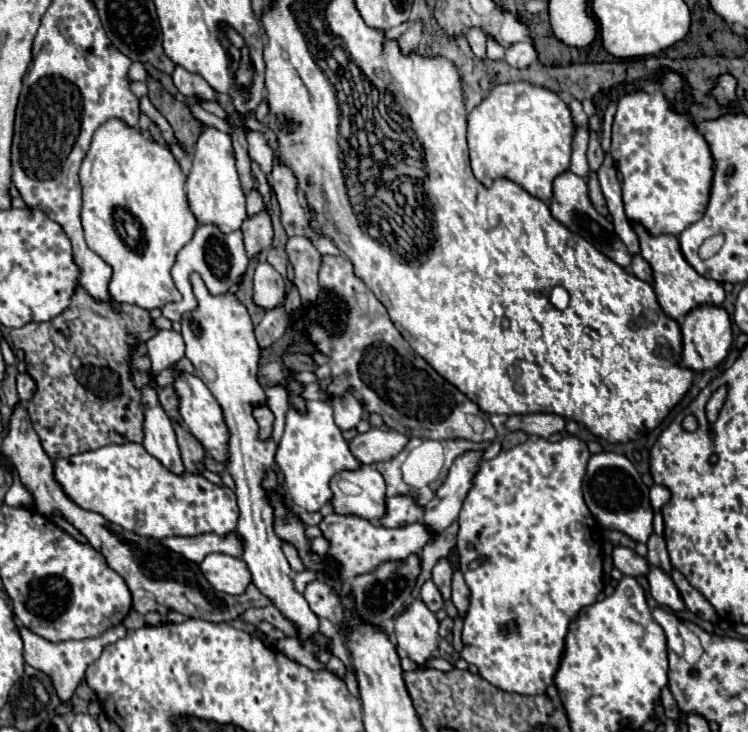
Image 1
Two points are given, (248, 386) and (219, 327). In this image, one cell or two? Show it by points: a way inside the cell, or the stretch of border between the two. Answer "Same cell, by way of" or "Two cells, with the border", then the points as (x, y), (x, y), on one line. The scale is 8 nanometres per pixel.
Same cell, by way of (219, 355)

